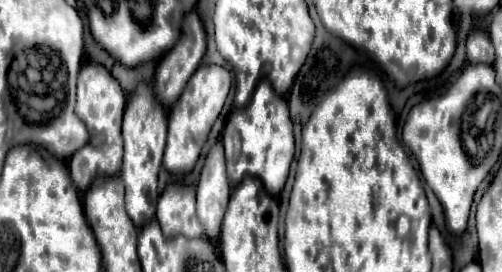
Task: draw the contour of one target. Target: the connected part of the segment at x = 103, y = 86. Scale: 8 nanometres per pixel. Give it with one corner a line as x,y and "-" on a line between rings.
86,63
80,69
80,77
78,77
78,93
76,93
76,115
86,123
90,141
76,151
76,157
70,159
70,169
74,171
74,183
78,189
88,189
92,179
96,175
116,175
120,171
122,165
122,135
120,135
120,125
122,125
122,113
126,107
126,93
122,91
120,83
110,75
110,71
106,71
104,65
100,63

